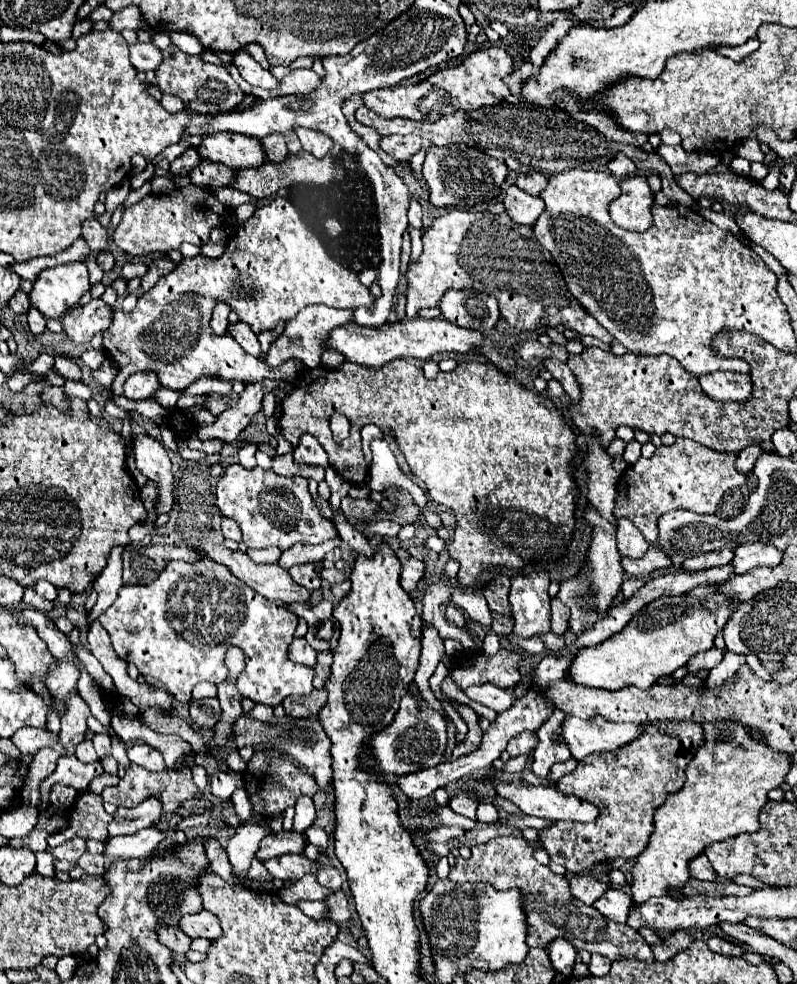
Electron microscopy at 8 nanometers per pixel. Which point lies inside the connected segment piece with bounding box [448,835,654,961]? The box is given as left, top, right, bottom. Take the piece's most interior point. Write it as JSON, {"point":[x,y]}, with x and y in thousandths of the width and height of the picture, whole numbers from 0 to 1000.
{"point":[635,876]}

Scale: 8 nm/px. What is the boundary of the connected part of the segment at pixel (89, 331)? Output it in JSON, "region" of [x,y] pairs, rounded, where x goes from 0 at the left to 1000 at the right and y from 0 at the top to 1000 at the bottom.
{"region":[[[115,304],[103,312],[88,314],[80,320],[78,330],[83,340],[93,349],[105,351],[105,349],[113,349],[118,338],[136,334],[136,330],[141,328],[141,318],[143,318],[143,312],[133,310],[128,304]]]}

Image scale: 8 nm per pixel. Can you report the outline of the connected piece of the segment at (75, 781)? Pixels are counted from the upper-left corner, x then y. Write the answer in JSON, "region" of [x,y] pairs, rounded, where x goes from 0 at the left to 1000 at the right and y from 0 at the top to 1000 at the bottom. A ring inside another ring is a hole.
{"region":[[[80,767],[73,771],[70,775],[70,782],[63,790],[58,790],[50,798],[50,810],[55,816],[60,816],[60,804],[65,798],[83,798],[83,800],[93,800],[95,804],[108,804],[110,802],[110,796],[128,786],[128,779],[125,775],[100,775],[93,767]]]}

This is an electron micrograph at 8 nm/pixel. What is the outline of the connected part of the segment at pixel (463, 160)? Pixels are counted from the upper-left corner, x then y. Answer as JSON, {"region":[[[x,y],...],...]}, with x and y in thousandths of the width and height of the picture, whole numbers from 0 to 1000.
{"region":[[[562,147],[562,149],[540,149],[535,151],[535,162],[529,168],[529,178],[540,192],[540,204],[547,210],[592,210],[597,206],[610,206],[625,200],[627,190],[637,178],[632,164],[602,155],[585,147]]]}

